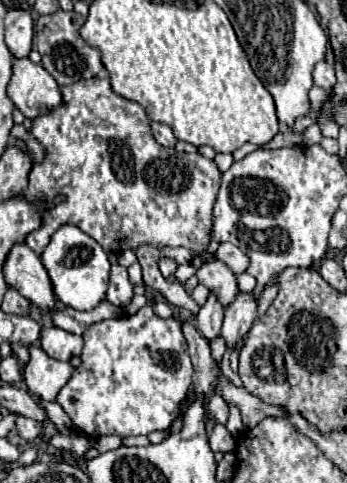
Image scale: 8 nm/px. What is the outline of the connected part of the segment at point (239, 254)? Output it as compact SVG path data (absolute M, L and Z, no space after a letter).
M222 242L222 244L218 246L216 258L218 258L220 262L224 262L234 274L242 274L242 272L246 270L246 264L248 264L246 254L244 254L238 246L234 246L234 244L230 244L230 242Z

